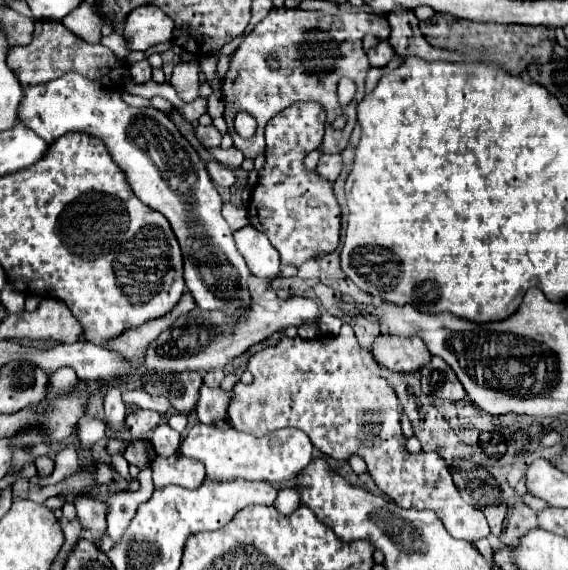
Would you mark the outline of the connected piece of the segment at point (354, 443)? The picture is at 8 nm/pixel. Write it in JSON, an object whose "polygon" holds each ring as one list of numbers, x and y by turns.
{"polygon":[[343,323,339,335,325,335,314,339,281,337,281,343,277,347,267,347,251,355,247,371,253,373,253,383,245,385,239,381,233,387,233,397,227,407,227,421,233,429,255,437,263,437,283,427,301,429,309,435,311,443,327,457,347,461,353,453,361,455,377,487,385,495,389,495,399,507,435,511,437,517,443,521,445,529,457,539,475,543,483,537,489,537,489,525,483,513,461,499,443,457,439,457,437,453,409,455,405,451,405,437,399,425,395,389,365,365,361,347,357,343,353,329,347,323]]}

